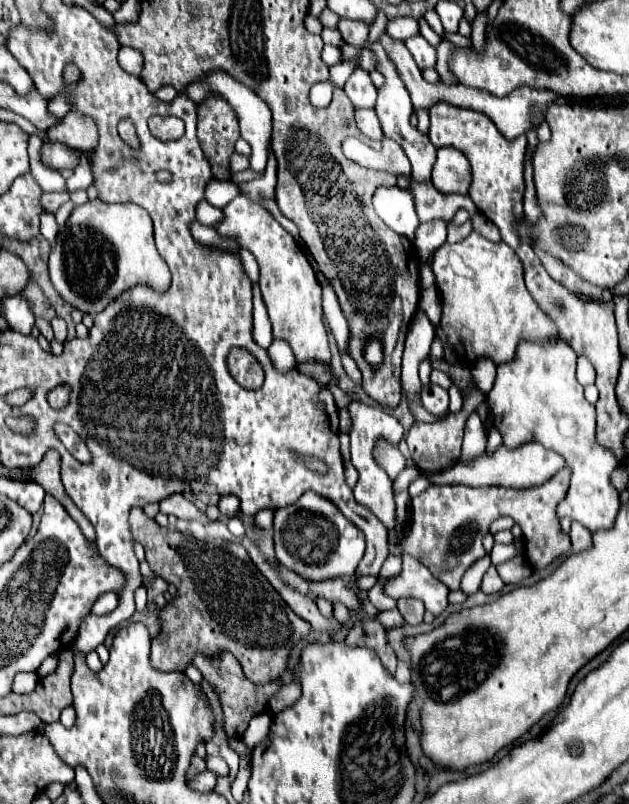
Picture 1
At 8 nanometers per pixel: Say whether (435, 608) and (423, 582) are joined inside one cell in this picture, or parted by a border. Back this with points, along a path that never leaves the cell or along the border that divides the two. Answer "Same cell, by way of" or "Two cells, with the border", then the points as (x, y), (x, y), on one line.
Same cell, by way of (432, 595)

